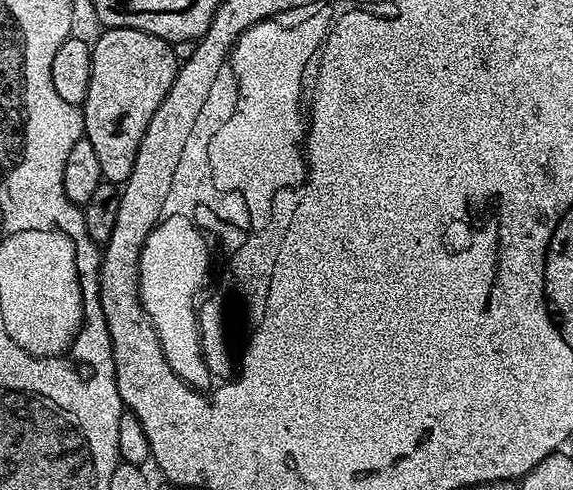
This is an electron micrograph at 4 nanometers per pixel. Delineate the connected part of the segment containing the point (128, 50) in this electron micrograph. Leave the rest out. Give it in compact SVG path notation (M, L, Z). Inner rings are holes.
M109 27L100 35L99 40L91 49L91 76L89 77L89 93L87 100L81 105L83 112L83 134L89 141L89 145L93 145L93 149L97 152L97 162L101 164L101 173L104 180L116 185L126 183L129 173L133 173L133 161L137 161L137 149L141 149L141 137L145 137L145 129L149 125L149 121L153 121L153 113L157 113L157 109L161 105L161 101L165 101L165 97L169 93L169 89L175 80L175 74L179 72L179 62L173 55L172 44L166 43L161 37L153 37L144 31L137 29L129 29L128 27Z

